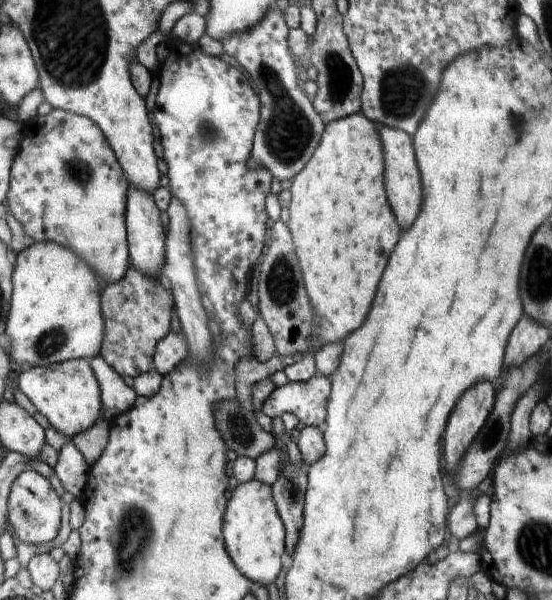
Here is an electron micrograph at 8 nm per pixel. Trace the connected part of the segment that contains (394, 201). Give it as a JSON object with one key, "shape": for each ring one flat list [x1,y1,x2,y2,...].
{"shape":[[378,125,380,141,384,143,384,187,388,195,388,203,400,223,402,229,408,229,412,221,416,219,422,203,422,185,420,185,420,173,418,173,418,183,416,183,416,157,414,157,414,146,412,137,404,131]]}

